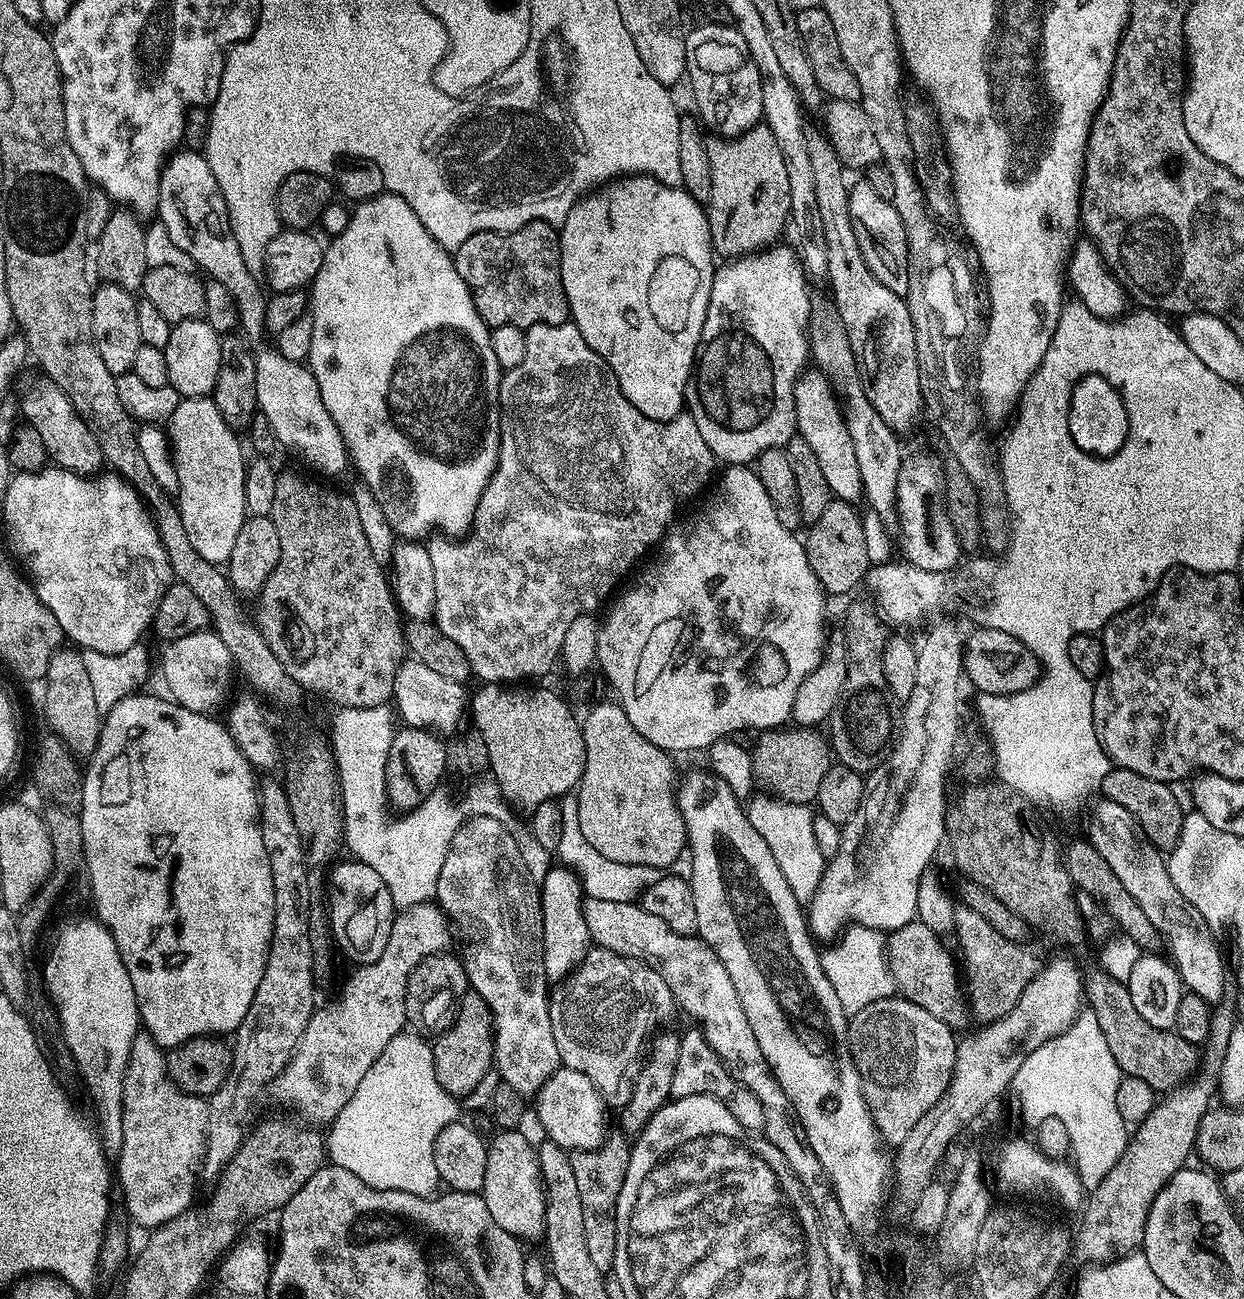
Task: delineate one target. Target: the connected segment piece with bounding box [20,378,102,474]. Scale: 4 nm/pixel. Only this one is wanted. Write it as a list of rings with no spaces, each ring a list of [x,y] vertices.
[[[40,378],[37,384],[30,385],[20,400],[20,408],[24,411],[23,419],[38,430],[53,465],[81,474],[92,474],[99,469],[96,467],[102,464],[102,457],[94,434],[90,434],[86,422],[74,410],[72,399],[55,382]]]

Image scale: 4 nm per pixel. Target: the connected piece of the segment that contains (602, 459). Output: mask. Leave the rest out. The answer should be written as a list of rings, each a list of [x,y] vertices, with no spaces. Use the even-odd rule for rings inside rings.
[[[535,324],[526,329],[524,337],[526,358],[522,358],[518,366],[507,369],[500,382],[500,461],[496,464],[492,481],[484,487],[484,493],[480,496],[472,527],[459,542],[452,538],[432,538],[426,544],[431,565],[434,566],[434,623],[442,634],[446,634],[446,638],[451,638],[458,642],[458,646],[462,646],[462,652],[472,666],[475,679],[490,684],[528,682],[532,680],[531,676],[544,676],[558,664],[560,647],[566,638],[566,626],[570,626],[576,616],[587,613],[591,604],[609,599],[608,591],[652,547],[653,551],[663,541],[666,533],[673,527],[672,519],[675,518],[680,503],[698,495],[707,486],[712,471],[718,467],[716,455],[712,453],[710,446],[706,446],[695,418],[691,414],[681,414],[666,421],[646,418],[646,414],[638,411],[624,397],[612,368],[594,349],[588,347],[586,338],[582,338],[576,324]]]

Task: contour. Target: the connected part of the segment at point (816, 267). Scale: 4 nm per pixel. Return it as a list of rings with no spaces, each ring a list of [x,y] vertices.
[[[758,14],[740,18],[734,25],[738,34],[746,41],[746,50],[750,50],[750,58],[754,58],[754,66],[758,66],[758,74],[762,82],[762,117],[763,123],[768,125],[770,134],[778,141],[782,150],[782,162],[786,162],[786,175],[790,182],[790,214],[788,223],[785,224],[782,233],[787,247],[791,248],[801,264],[805,273],[811,277],[827,277],[826,270],[826,233],[822,230],[822,214],[818,210],[818,198],[814,191],[814,173],[806,151],[806,125],[800,93],[794,86],[790,86],[790,78],[782,71],[782,65],[778,63],[770,33],[766,30],[766,22]]]

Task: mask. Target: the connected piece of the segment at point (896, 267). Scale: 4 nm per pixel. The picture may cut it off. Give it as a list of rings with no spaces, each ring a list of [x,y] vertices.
[[[860,178],[857,184],[853,183],[848,190],[848,205],[850,206],[850,222],[854,226],[854,238],[858,238],[858,246],[862,250],[862,258],[866,258],[866,266],[886,286],[886,290],[894,290],[894,294],[905,297],[907,294],[907,244],[902,221],[891,200],[881,198],[874,186],[868,184],[867,179]]]

